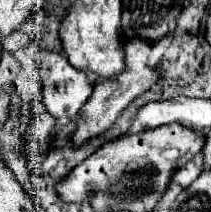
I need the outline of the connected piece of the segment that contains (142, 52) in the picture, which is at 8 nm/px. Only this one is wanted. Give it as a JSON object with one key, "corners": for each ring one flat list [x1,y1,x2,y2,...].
{"corners":[[133,37,125,43,125,71,121,75,117,75,117,79,97,79,91,97,87,99,85,107,81,109,81,115,85,115,85,119,89,119,89,123,85,123,85,127,81,127,81,131,77,131,77,135,73,135,75,145,81,145,81,143,89,141,91,137,97,137,103,131,107,131,133,99,143,95,147,89,151,89,161,79,161,69,149,67,149,63,147,63,149,51,153,49,153,45,155,45,153,41,147,41,143,37]]}

